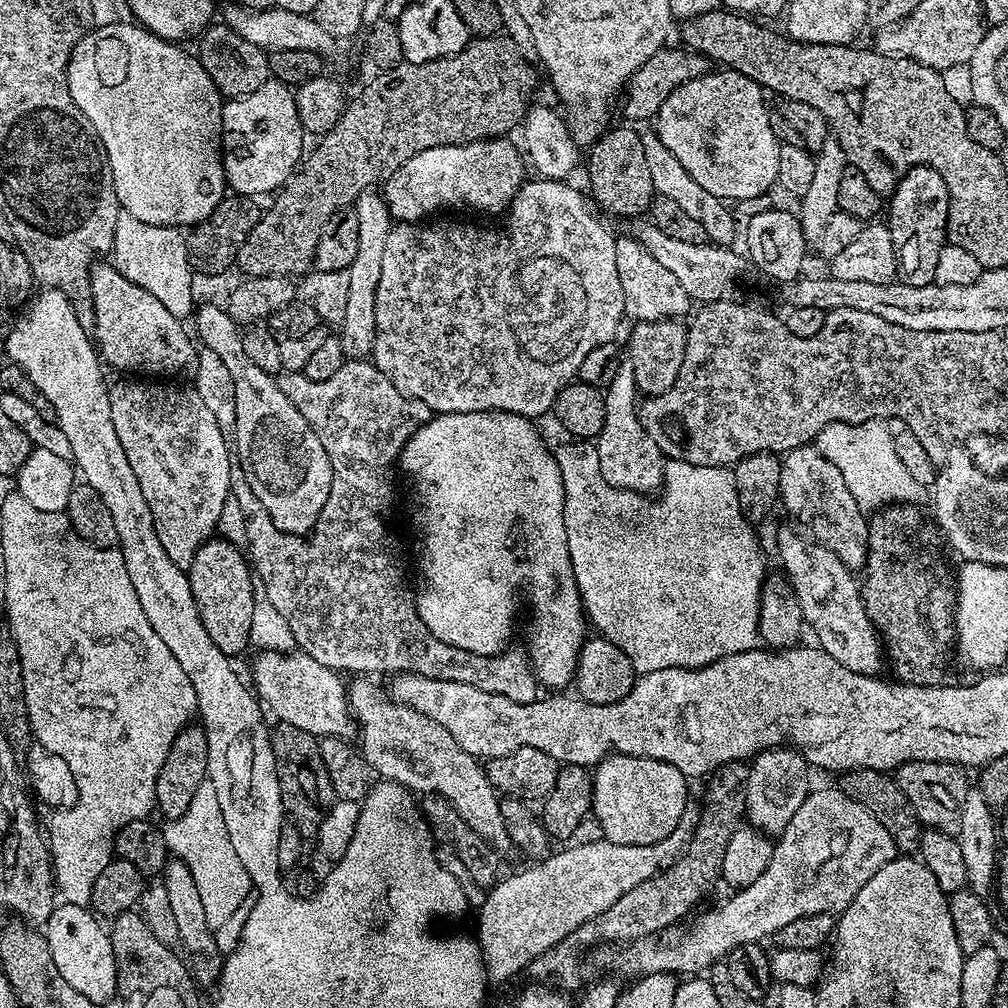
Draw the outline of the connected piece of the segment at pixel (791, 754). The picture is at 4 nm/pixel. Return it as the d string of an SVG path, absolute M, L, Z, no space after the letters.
M772 746L767 750L757 752L751 761L748 782L744 786L744 815L747 823L769 838L779 838L790 826L790 818L798 814L798 806L802 806L802 802L808 797L810 791L808 772L810 773L808 761L791 747Z

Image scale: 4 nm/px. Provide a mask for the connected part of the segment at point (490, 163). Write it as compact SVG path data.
M501 138L475 140L469 144L434 146L430 150L422 150L422 154L407 160L386 184L388 212L393 221L420 222L436 214L431 212L436 212L439 208L473 208L476 212L496 212L499 208L507 209L526 180L524 168L520 165L520 156L510 141L511 139Z

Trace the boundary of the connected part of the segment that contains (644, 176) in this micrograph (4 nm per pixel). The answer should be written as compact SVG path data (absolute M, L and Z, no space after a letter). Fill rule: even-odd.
M624 126L624 127L628 127L628 128L618 128L615 130L615 128L612 131L609 131L604 137L601 137L600 140L598 140L596 142L596 144L594 144L591 147L590 152L592 152L592 157L589 158L587 157L586 160L586 166L587 166L587 162L588 162L588 184L590 187L592 187L592 194L590 193L591 199L593 201L595 201L595 203L597 204L600 203L602 207L605 208L606 211L609 212L610 215L612 216L640 216L645 213L647 213L649 211L649 209L651 209L652 207L652 198L653 196L657 195L656 190L654 188L654 183L653 183L653 179L650 178L650 169L649 169L649 163L646 162L646 157L643 154L643 142L641 140L641 133L639 131L635 132L634 129L635 127L632 126Z

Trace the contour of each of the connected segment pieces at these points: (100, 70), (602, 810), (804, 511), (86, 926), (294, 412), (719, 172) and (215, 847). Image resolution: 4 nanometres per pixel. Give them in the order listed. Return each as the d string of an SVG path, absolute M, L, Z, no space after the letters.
M119 22L114 25L93 27L88 35L78 42L78 46L74 46L68 63L70 94L74 98L78 110L82 110L82 114L95 130L101 146L104 147L104 157L108 159L108 171L112 177L112 185L121 209L130 213L138 221L146 222L150 226L184 230L189 226L201 224L215 208L219 207L226 196L224 193L224 190L226 192L224 157L222 155L223 108L226 100L216 89L210 74L206 74L206 70L193 53L191 56L190 53L180 49L183 47L179 43L158 38L139 23L131 23Z
M609 754L595 765L594 771L590 776L590 812L592 808L605 840L634 846L657 844L686 815L689 781L666 762Z
M812 446L797 448L783 460L778 473L779 495L801 504L800 516L812 527L811 539L840 556L847 566L863 565L868 559L870 520L868 524L865 509L854 502L854 494L850 494L850 486L846 486L842 474L838 474L835 466Z
M61 903L54 908L46 923L46 939L52 951L52 961L64 981L87 1000L95 1000L97 1005L104 1006L111 996L117 995L116 963L111 935L99 922L85 905Z
M207 302L201 303L195 309L195 320L200 338L204 342L203 347L209 352L218 354L218 358L222 358L222 364L226 366L232 379L234 437L236 436L234 452L238 460L240 455L241 462L248 467L248 472L252 475L246 481L247 487L260 499L262 506L266 506L266 514L278 530L282 530L287 536L307 537L315 529L318 518L332 493L332 467L322 442L315 436L306 418L302 418L294 402L286 398L279 383L269 373L258 370L254 362L250 362L245 348L242 347L244 338L241 329L228 313L227 307Z
M705 74L680 84L661 99L658 121L658 135L698 186L708 190L725 202L732 200L752 200L760 196L771 184L777 183L779 174L779 154L782 147L772 129L770 108L764 105L763 91L752 81L743 78L719 80L713 74Z
M201 785L174 823L174 826L163 827L165 847L177 859L186 862L191 877L194 878L208 927L219 930L239 910L247 894L249 897L252 883L249 872L239 861L238 854L231 845L212 786Z

